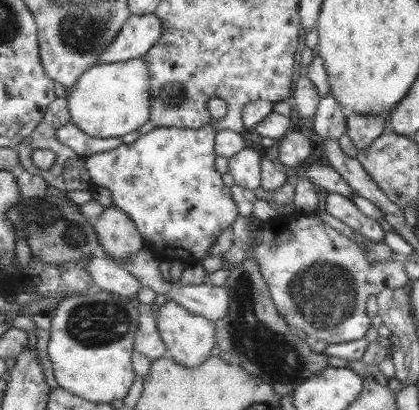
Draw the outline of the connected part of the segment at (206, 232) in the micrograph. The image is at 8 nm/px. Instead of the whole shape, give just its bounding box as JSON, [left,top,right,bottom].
[87,127,236,263]

